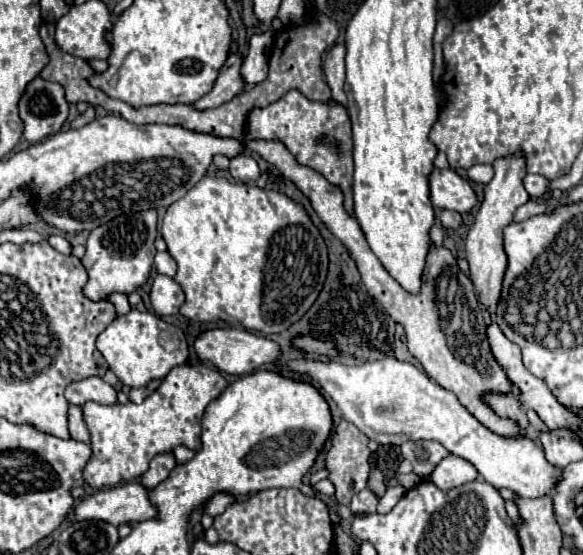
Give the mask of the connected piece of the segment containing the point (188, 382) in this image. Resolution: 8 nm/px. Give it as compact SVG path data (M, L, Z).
M179 365L169 371L159 389L153 391L141 405L113 403L99 405L87 401L83 419L91 435L91 459L83 469L83 481L93 489L113 487L141 477L155 455L169 453L177 445L193 451L201 447L201 417L209 401L215 401L227 381L221 375L209 375L205 365Z

